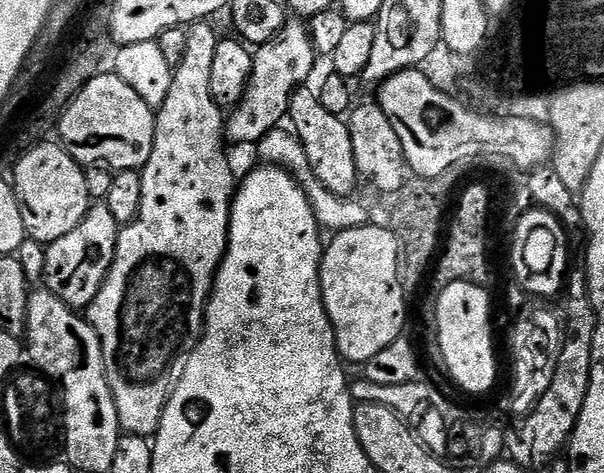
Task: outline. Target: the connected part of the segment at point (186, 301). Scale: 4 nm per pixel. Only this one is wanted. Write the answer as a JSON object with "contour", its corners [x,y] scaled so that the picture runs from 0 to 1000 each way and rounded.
{"contour":[[[326,47],[310,61],[308,106],[301,116],[296,137],[288,144],[285,171],[281,173],[281,199],[275,199],[275,216],[268,216],[265,228],[257,230],[258,273],[255,275],[255,309],[248,317],[248,334],[242,351],[232,364],[235,376],[235,427],[228,452],[214,469],[204,476],[199,499],[192,505],[192,535],[189,554],[179,573],[179,586],[172,592],[169,613],[162,613],[162,630],[142,655],[142,674],[152,687],[152,696],[162,706],[169,748],[172,751],[172,772],[179,793],[179,814],[189,833],[189,858],[195,867],[195,892],[200,907],[214,922],[257,924],[265,886],[272,873],[272,860],[278,848],[281,829],[275,818],[265,820],[265,810],[272,803],[272,793],[278,786],[278,776],[285,770],[285,759],[296,744],[310,746],[331,717],[331,706],[338,689],[338,651],[344,643],[344,624],[351,617],[351,594],[358,588],[358,571],[364,562],[364,552],[371,548],[377,526],[377,450],[384,438],[384,419],[391,410],[394,395],[394,372],[384,366],[384,347],[377,340],[377,330],[371,323],[374,307],[374,245],[363,220],[354,216],[354,199],[348,190],[348,154],[354,140],[354,112],[361,108],[366,78],[358,76],[354,61],[344,47]]]}

